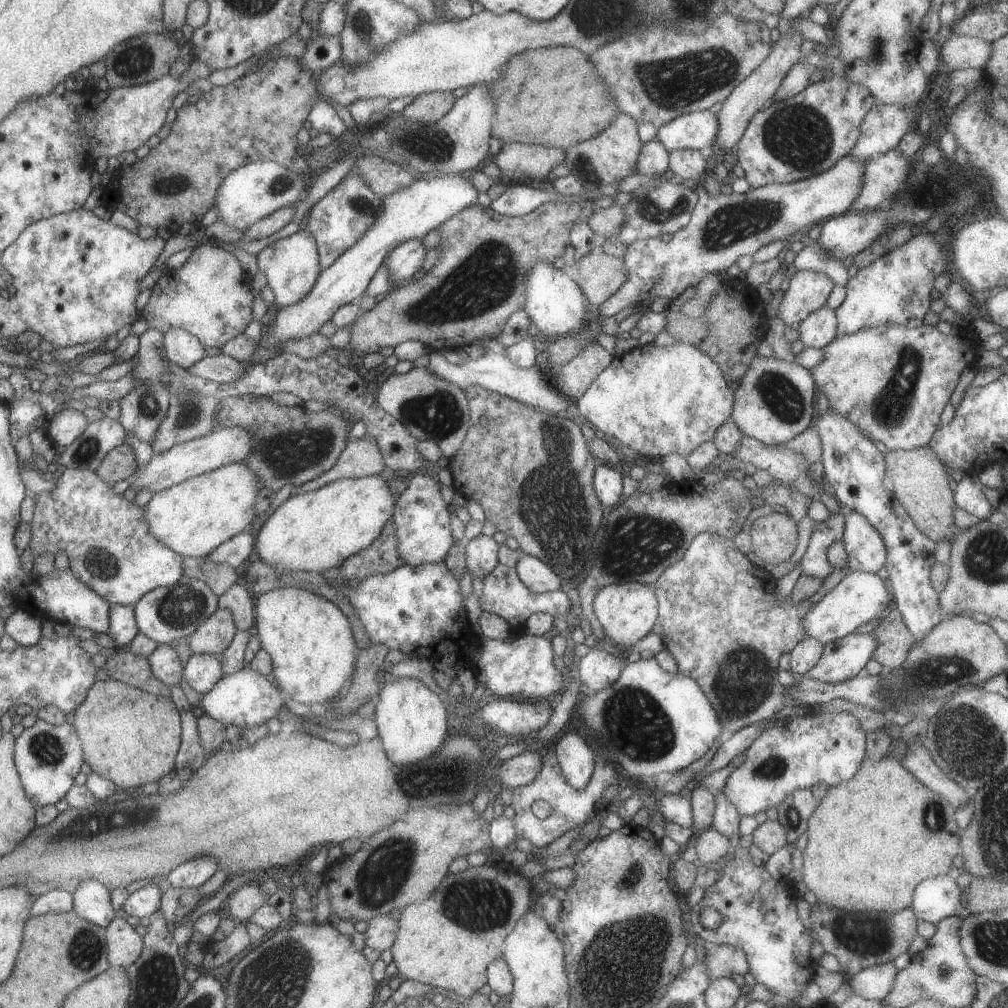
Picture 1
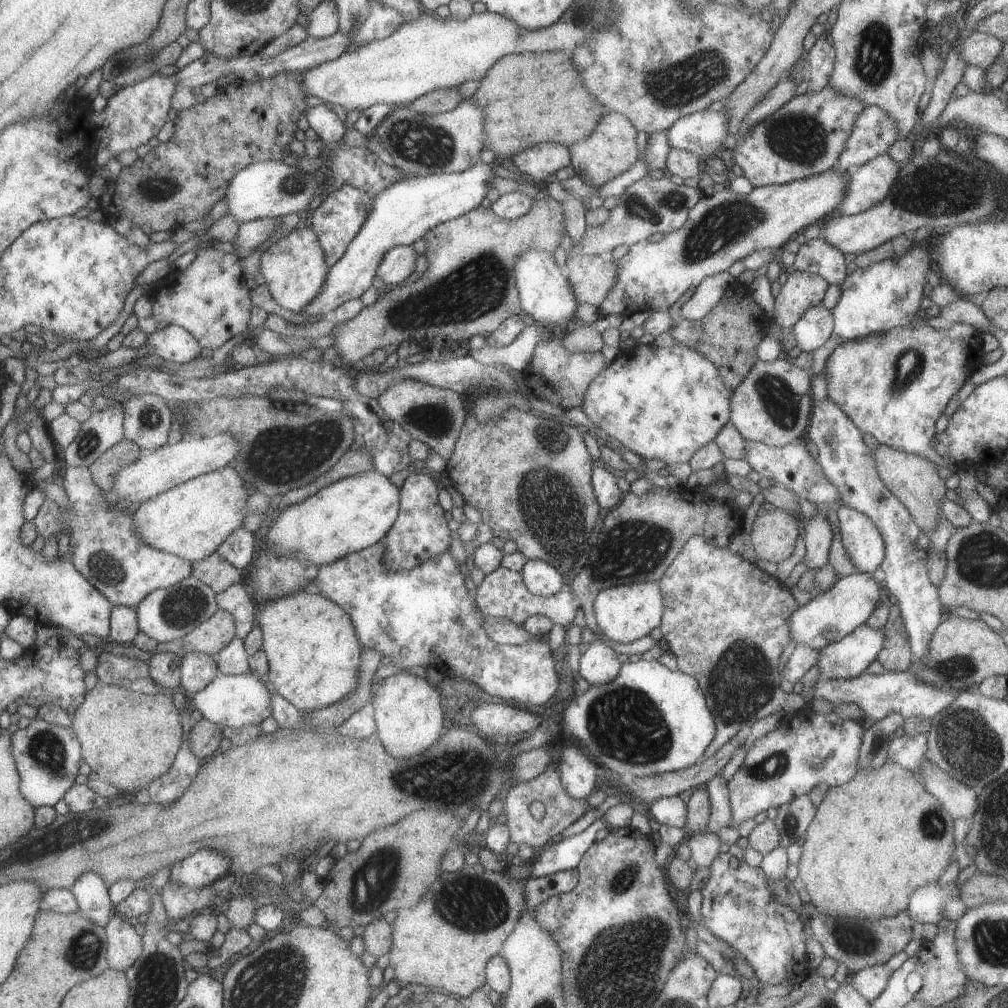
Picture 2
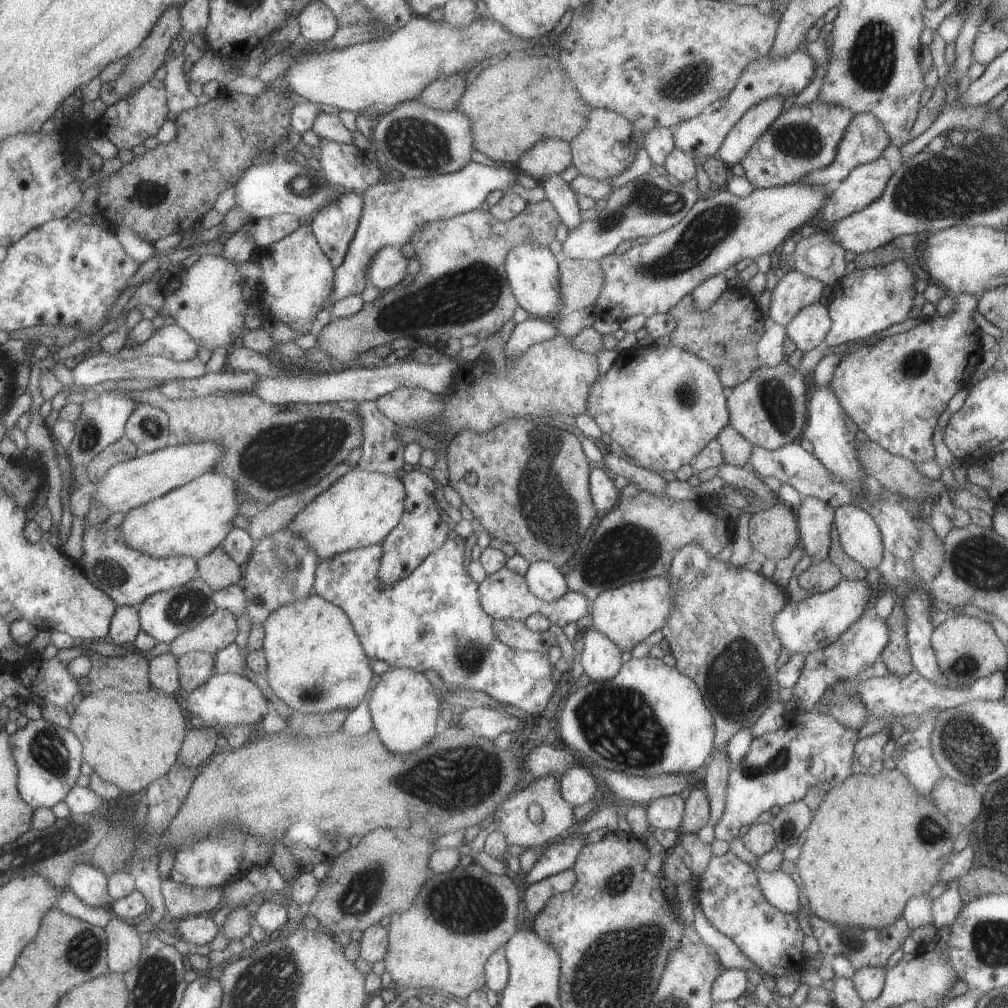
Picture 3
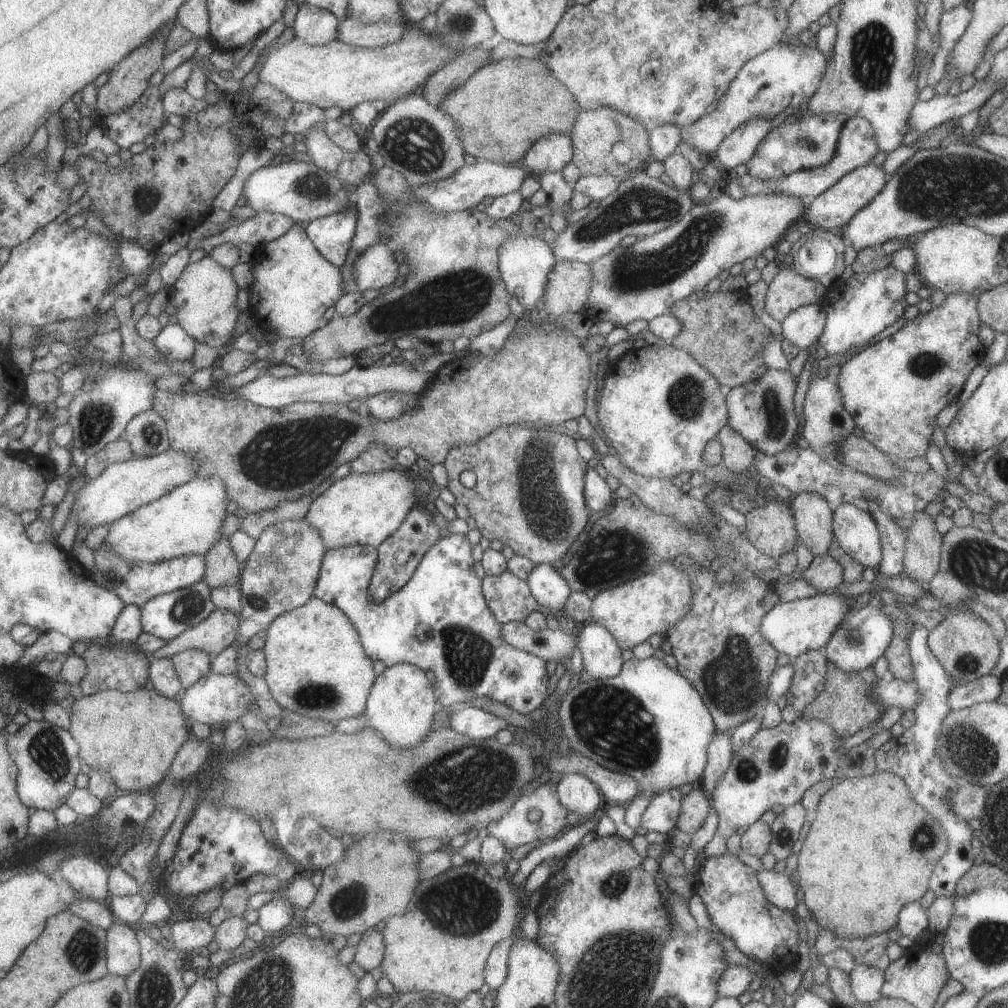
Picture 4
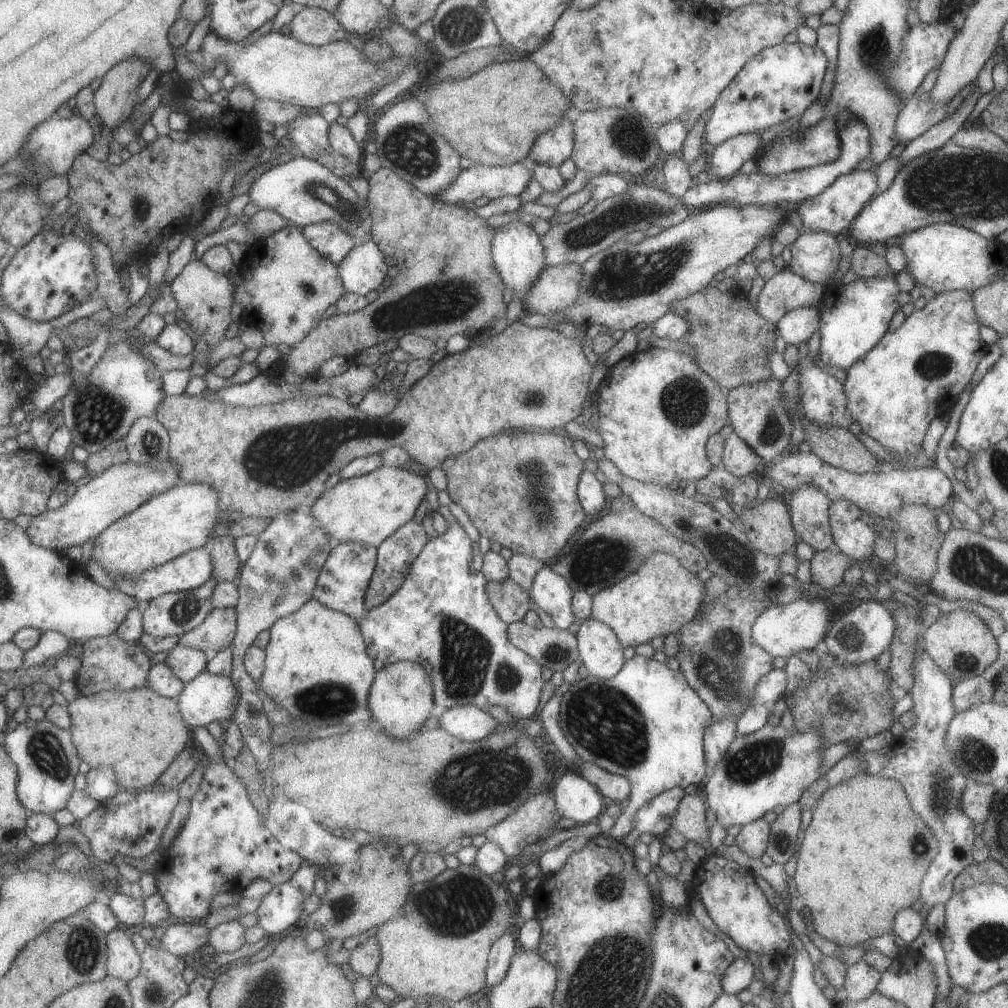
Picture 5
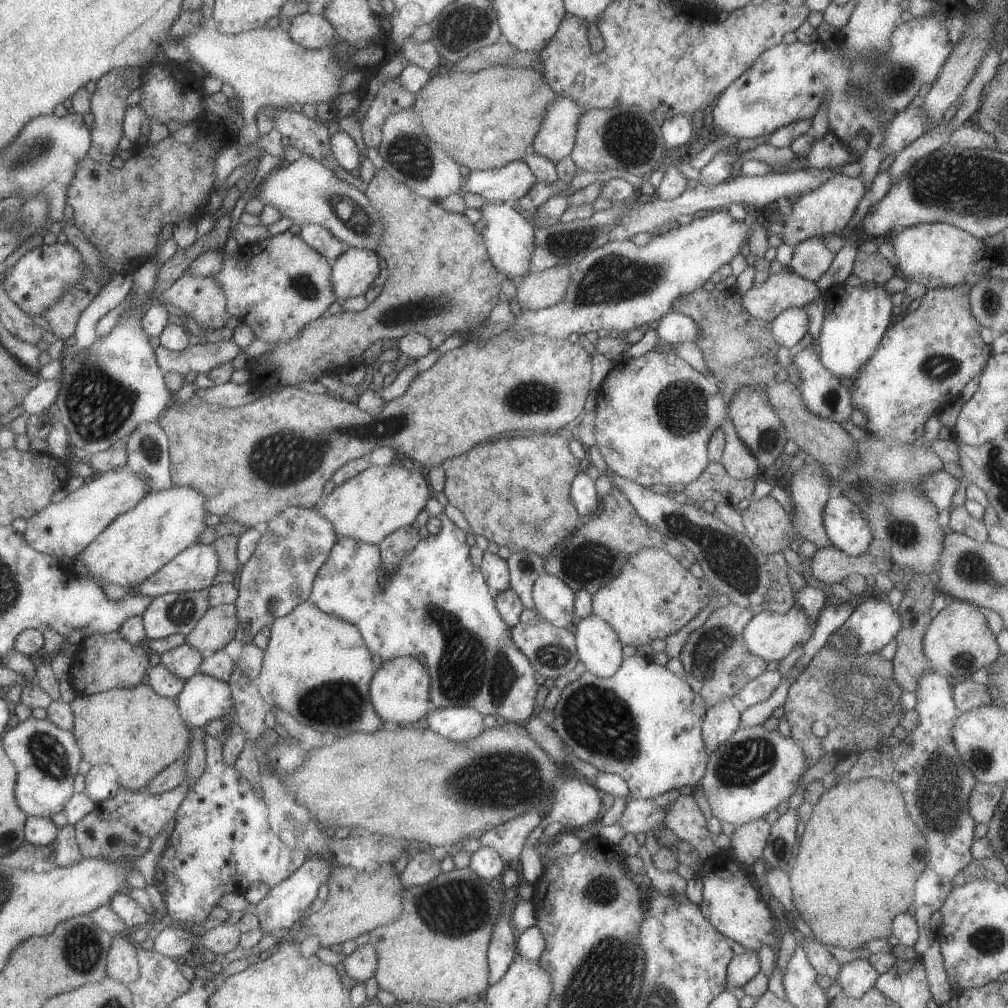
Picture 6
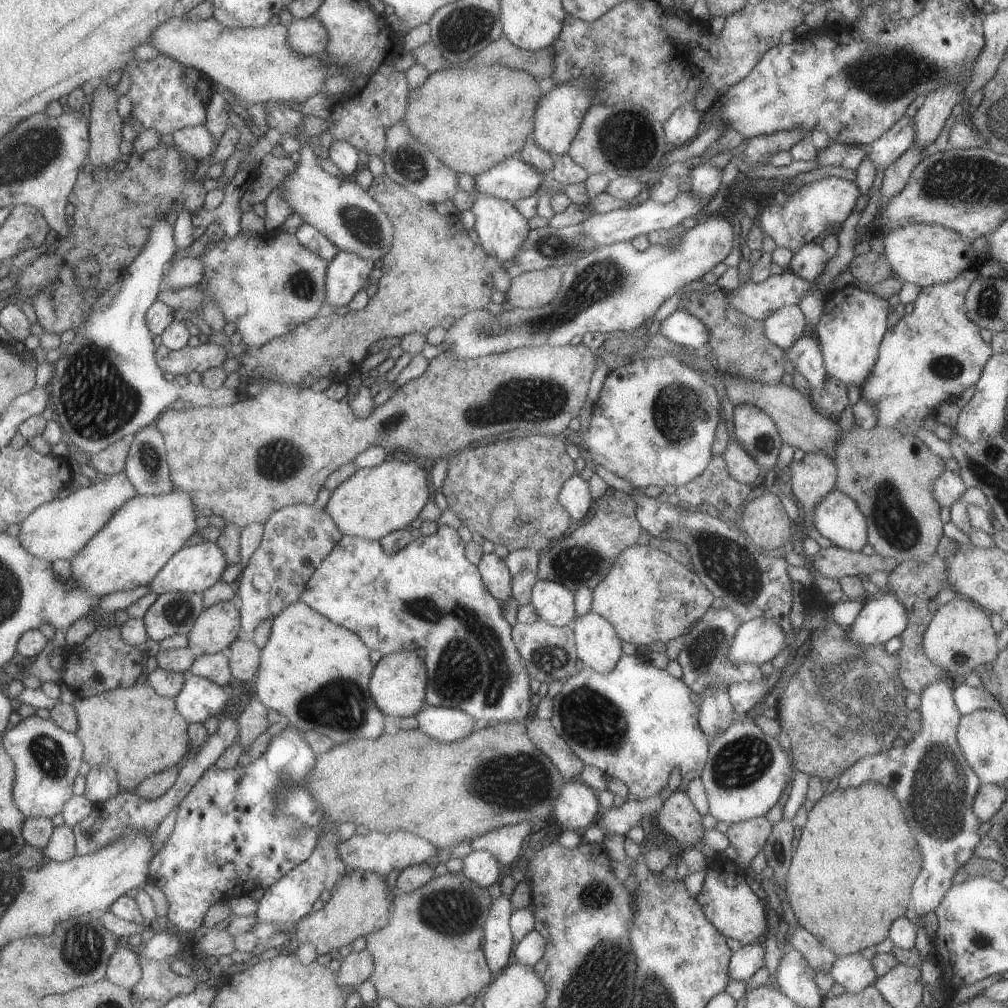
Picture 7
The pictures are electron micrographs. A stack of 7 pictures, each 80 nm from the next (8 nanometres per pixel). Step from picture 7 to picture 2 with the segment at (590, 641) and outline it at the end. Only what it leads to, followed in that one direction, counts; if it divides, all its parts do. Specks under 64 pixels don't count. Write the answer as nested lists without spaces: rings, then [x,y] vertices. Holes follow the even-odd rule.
[[[600,636],[602,642],[593,642],[582,652],[578,673],[591,685],[602,685],[612,681],[620,671],[617,654],[611,643]]]

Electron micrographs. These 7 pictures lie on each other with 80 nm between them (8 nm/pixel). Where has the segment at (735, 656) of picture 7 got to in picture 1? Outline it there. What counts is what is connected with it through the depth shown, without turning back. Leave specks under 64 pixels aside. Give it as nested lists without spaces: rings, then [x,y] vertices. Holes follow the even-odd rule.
[[[851,571],[819,602],[816,602],[803,615],[803,628],[807,637],[813,637],[822,645],[837,640],[846,634],[853,633],[857,626],[881,618],[889,604],[889,592],[885,584],[875,573],[865,571]]]

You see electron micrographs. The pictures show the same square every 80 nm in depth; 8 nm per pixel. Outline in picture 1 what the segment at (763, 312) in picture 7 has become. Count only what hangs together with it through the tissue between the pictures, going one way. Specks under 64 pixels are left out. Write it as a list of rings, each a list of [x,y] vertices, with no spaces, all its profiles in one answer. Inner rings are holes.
[[[798,270],[790,278],[778,308],[785,325],[797,326],[808,314],[825,305],[833,281],[822,272]]]

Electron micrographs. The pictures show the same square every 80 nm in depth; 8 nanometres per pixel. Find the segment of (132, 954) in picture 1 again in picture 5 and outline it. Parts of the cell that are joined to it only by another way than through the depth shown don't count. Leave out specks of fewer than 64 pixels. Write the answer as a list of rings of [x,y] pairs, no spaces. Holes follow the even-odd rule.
[[[122,926],[110,930],[106,934],[106,974],[127,982],[137,976],[140,964],[130,931]]]

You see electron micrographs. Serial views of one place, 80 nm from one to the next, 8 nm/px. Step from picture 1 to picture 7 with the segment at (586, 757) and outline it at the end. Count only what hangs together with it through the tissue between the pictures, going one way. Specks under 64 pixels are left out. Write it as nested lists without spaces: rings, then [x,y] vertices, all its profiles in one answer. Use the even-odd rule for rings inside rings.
[[[577,779],[565,783],[553,805],[554,820],[563,830],[575,832],[581,832],[596,824],[596,814],[599,810],[597,793]]]

